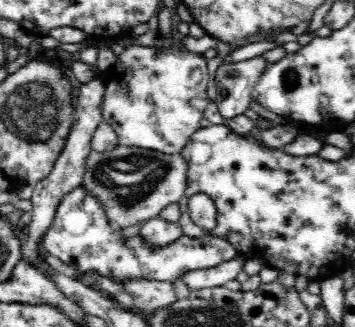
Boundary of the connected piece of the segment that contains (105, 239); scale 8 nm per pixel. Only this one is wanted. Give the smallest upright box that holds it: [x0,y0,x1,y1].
[41,184,239,285]

